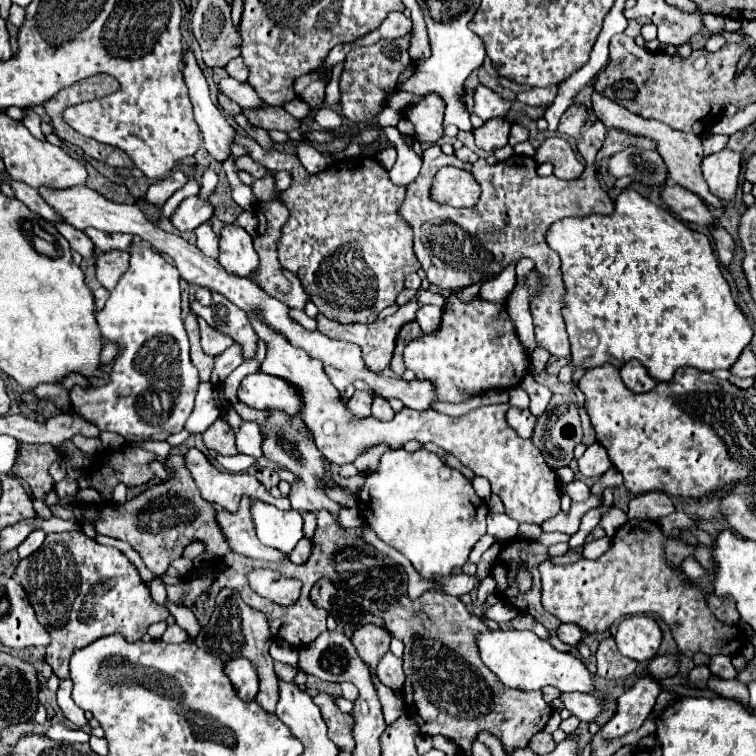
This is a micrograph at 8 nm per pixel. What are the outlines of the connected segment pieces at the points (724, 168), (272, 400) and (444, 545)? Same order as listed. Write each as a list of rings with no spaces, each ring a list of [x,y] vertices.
[[[721,150],[717,154],[709,154],[703,158],[703,176],[709,186],[709,192],[719,200],[733,200],[739,170],[741,170],[741,154],[731,150]]]
[[[265,372],[249,374],[239,386],[239,400],[257,410],[279,410],[285,414],[301,414],[303,398],[295,384]]]
[[[403,448],[387,450],[375,472],[365,474],[359,490],[359,506],[365,524],[389,546],[399,550],[421,578],[449,576],[469,560],[469,552],[485,534],[487,502],[477,496],[461,472],[449,468],[425,448],[407,452]]]

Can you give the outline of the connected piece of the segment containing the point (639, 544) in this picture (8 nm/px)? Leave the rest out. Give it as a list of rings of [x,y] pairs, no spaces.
[[[628,520],[613,537],[611,550],[597,560],[581,558],[565,566],[555,566],[549,560],[539,564],[543,580],[543,608],[561,622],[579,624],[585,632],[605,632],[619,618],[651,612],[661,616],[661,620],[669,626],[681,654],[689,658],[697,652],[709,656],[731,656],[745,644],[745,634],[737,626],[721,624],[711,614],[703,596],[705,592],[711,592],[705,580],[697,580],[695,586],[689,586],[673,574],[669,564],[679,566],[679,560],[687,556],[695,556],[709,574],[714,572],[708,547],[701,544],[687,546],[679,540],[663,536],[659,526],[650,520]]]

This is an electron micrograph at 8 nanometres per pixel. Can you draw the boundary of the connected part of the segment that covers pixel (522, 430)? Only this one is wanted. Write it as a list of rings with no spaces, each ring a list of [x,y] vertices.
[[[509,408],[509,410],[507,410],[507,424],[509,424],[521,438],[531,438],[533,428],[535,428],[535,416],[533,416],[529,410]]]

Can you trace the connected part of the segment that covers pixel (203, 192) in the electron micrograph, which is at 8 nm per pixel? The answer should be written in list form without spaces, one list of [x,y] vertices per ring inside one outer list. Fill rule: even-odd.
[[[207,170],[203,172],[203,178],[201,178],[201,188],[199,196],[202,200],[208,200],[209,195],[215,190],[217,186],[217,174],[213,170]]]

